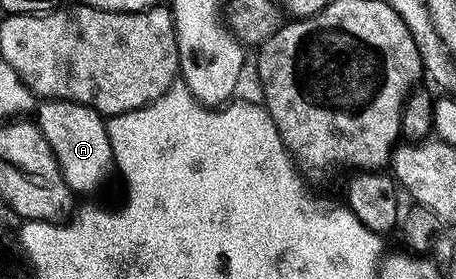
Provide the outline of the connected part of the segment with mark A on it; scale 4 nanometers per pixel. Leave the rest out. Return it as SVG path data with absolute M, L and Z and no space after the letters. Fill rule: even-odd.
M42 100L37 104L38 127L44 132L71 191L81 195L96 189L109 176L110 170L112 174L115 169L103 115L97 114L91 106L82 106L78 102Z

